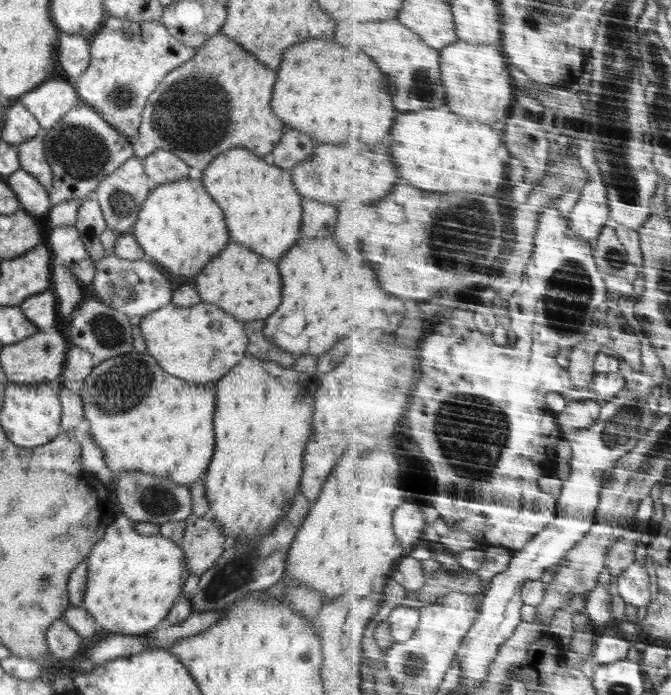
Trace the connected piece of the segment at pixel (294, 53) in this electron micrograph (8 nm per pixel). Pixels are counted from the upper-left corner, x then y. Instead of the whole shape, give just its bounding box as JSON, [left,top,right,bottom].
[271,40,403,144]

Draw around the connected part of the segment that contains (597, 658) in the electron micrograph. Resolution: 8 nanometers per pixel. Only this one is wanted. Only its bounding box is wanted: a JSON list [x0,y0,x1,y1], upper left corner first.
[592,632,634,667]

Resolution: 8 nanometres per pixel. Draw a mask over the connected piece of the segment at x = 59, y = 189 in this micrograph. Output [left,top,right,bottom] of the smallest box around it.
[42,102,133,205]

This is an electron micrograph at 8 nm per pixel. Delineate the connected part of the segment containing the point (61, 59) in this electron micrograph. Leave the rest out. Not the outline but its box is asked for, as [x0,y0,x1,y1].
[57,33,90,85]

